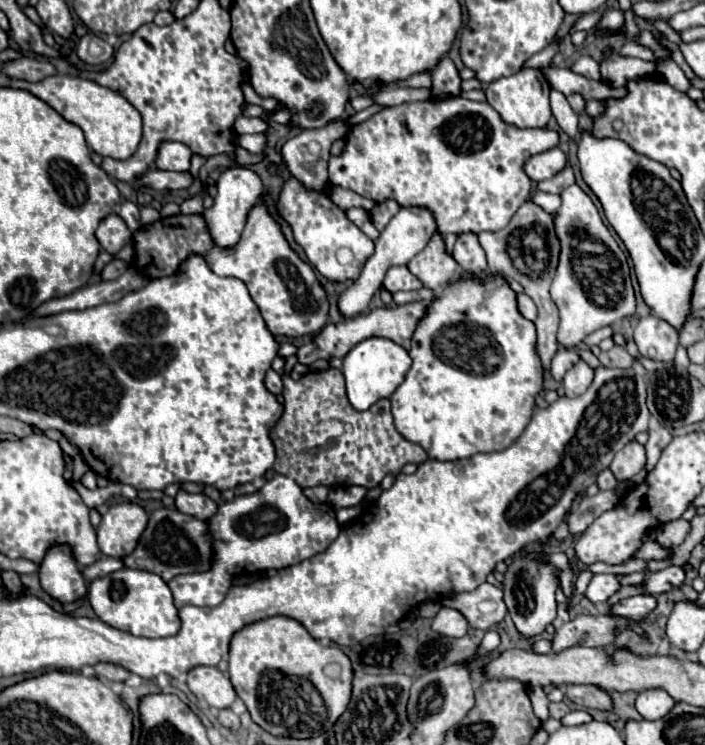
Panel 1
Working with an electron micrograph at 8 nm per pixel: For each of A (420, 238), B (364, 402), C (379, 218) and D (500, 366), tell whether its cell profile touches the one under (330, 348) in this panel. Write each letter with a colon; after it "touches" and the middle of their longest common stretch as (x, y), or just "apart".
A: touches (354, 316)
B: touches (375, 336)
C: apart
D: touches (416, 325)

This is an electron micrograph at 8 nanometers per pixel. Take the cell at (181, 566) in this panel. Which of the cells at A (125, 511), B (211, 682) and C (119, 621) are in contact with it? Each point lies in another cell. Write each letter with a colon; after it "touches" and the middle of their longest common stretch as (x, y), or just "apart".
A: touches (138, 539)
B: apart
C: touches (147, 571)

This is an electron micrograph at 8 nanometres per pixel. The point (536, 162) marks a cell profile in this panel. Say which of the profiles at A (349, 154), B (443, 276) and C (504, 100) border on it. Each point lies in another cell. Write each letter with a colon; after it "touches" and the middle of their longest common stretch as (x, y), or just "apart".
A: touches (533, 156)
B: apart
C: apart

